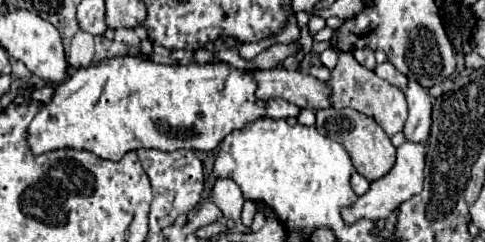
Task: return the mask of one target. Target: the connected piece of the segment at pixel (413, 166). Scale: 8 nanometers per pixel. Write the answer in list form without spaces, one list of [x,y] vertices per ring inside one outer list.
[[[405,141],[401,147],[397,147],[397,161],[393,165],[393,169],[383,175],[381,179],[373,181],[369,191],[363,193],[353,205],[343,207],[341,209],[341,217],[345,221],[345,225],[353,225],[359,219],[369,219],[369,221],[379,221],[385,219],[391,211],[395,211],[403,201],[407,201],[409,197],[421,193],[423,189],[423,167],[425,167],[425,147]]]

